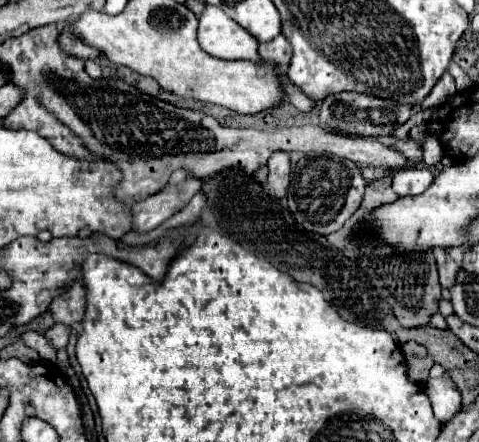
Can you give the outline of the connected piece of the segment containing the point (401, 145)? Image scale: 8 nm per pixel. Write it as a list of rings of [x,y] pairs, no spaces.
[[[412,139],[396,141],[392,147],[406,155],[408,165],[416,165],[416,163],[420,163],[420,161],[422,161],[422,147],[420,147],[420,143],[416,143],[416,141],[412,141]]]

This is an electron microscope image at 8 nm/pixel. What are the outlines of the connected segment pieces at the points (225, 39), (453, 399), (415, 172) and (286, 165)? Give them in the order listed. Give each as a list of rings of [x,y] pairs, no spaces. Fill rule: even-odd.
[[[206,3],[198,21],[198,43],[206,53],[218,59],[248,59],[262,63],[258,57],[258,41],[220,7]]]
[[[426,385],[426,393],[430,397],[434,417],[440,423],[450,421],[460,411],[460,393],[450,385]]]
[[[406,167],[396,171],[392,177],[392,189],[404,197],[404,195],[420,195],[430,183],[434,181],[434,175],[428,169],[416,169],[416,167]]]
[[[284,151],[272,153],[272,157],[268,159],[268,179],[266,179],[268,183],[264,185],[264,191],[272,199],[282,199],[290,183],[290,173],[292,173],[290,155]]]

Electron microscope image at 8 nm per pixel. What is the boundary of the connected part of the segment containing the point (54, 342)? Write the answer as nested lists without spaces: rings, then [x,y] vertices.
[[[54,325],[52,329],[48,329],[46,331],[46,341],[56,349],[56,351],[60,351],[60,349],[64,349],[66,347],[66,343],[68,343],[68,335],[70,335],[70,331],[68,331],[68,327],[66,325]]]

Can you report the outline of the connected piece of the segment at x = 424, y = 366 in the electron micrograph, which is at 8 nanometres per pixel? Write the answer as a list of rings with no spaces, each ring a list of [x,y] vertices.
[[[426,357],[426,359],[414,359],[408,363],[408,379],[414,381],[414,383],[420,383],[424,385],[428,381],[428,371],[432,367],[432,359]]]

